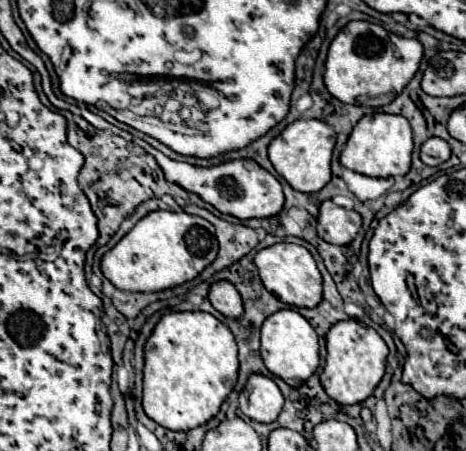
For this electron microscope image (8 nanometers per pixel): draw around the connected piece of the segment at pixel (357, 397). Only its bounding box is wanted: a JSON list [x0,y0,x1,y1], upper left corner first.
[320,319,388,405]

